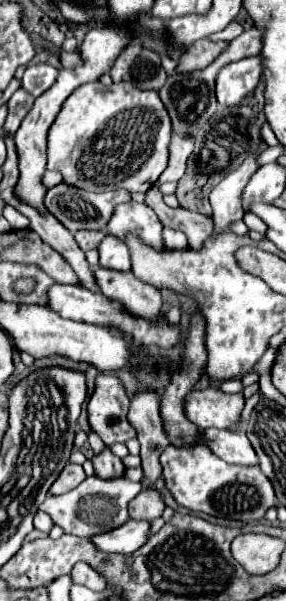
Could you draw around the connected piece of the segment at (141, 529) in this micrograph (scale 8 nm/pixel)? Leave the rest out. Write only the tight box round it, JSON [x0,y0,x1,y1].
[91,519,149,555]

